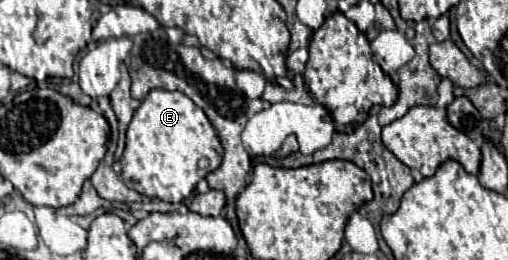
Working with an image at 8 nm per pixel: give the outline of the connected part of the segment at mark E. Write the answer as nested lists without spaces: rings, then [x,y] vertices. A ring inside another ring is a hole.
[[[154,88],[142,100],[140,108],[134,112],[134,118],[126,132],[126,148],[122,154],[122,180],[128,188],[146,194],[148,198],[158,198],[164,202],[182,202],[188,198],[196,184],[218,164],[222,162],[222,146],[216,136],[214,126],[210,124],[208,116],[182,92],[170,92],[162,88]],[[208,158],[210,166],[206,170],[198,168],[198,160]]]

